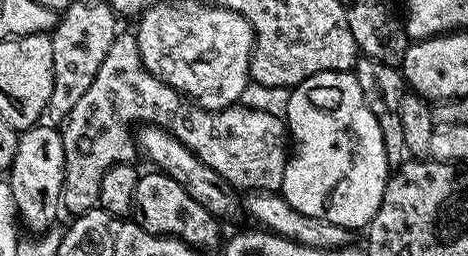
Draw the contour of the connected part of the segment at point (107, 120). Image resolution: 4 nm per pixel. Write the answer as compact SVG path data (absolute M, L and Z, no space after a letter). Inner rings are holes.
M119 33L112 48L108 48L108 56L104 56L104 64L100 64L100 72L96 72L96 80L92 80L92 88L84 92L83 98L76 103L76 108L72 108L70 117L60 130L66 161L62 205L67 211L71 210L71 215L84 214L98 206L100 180L104 172L108 172L113 166L135 161L136 142L132 137L132 130L130 134L133 122L159 126L162 130L169 131L170 135L178 138L180 144L184 144L197 158L204 160L204 164L208 164L212 172L220 172L223 183L239 191L278 192L282 189L288 157L288 127L281 117L241 104L227 106L224 110L205 110L197 102L191 102L179 91L148 73L138 51L137 37L133 33Z

